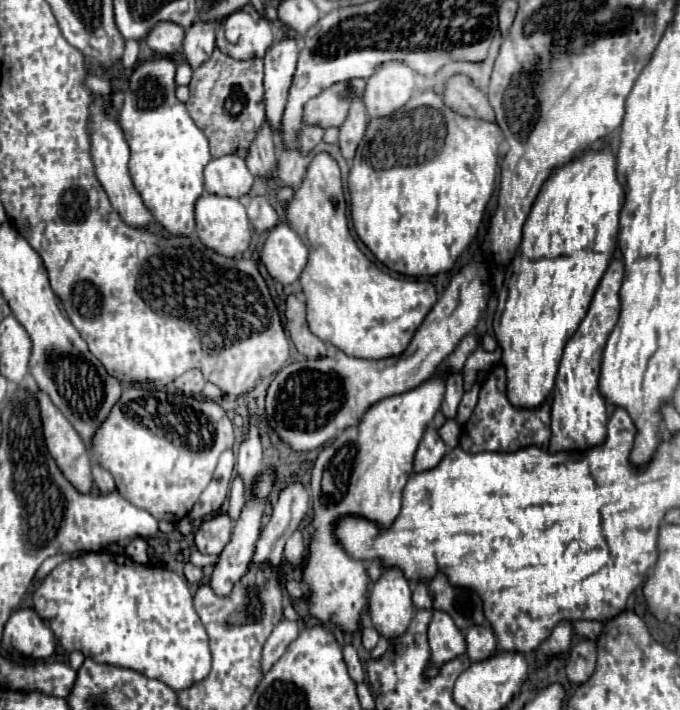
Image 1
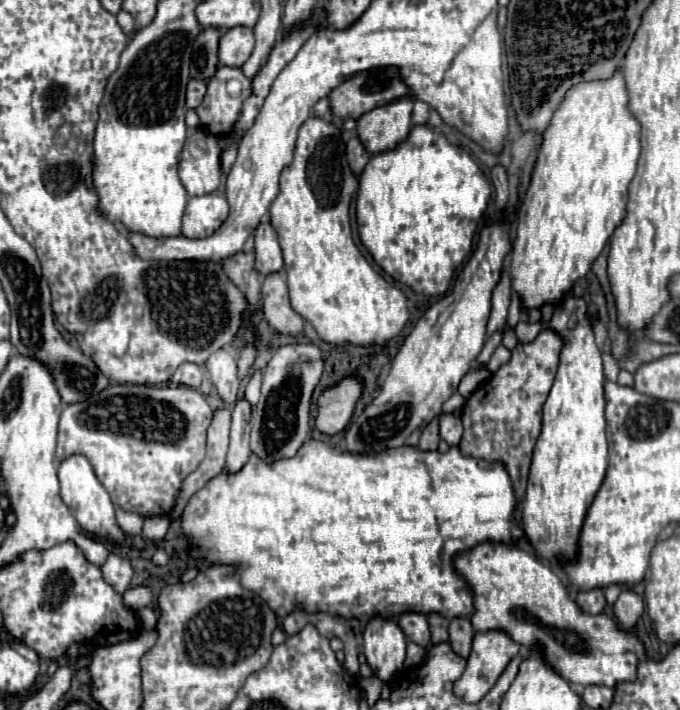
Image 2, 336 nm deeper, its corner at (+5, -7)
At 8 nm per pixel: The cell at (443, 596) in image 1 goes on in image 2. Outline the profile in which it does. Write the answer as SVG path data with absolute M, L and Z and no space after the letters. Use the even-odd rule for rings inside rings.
M428 614L428 624L430 624L430 632L432 632L432 644L448 642L450 622L442 614Z

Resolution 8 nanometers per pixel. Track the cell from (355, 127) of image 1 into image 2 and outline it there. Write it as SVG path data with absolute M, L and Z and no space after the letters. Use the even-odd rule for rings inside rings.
M356 136L348 140L348 144L346 144L346 156L348 156L348 164L350 164L352 172L356 176L360 176L360 172L366 166L366 162L370 160L370 154L366 152L366 148L362 146L362 142Z

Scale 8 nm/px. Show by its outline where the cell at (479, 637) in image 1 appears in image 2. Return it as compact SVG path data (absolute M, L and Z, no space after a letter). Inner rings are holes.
M452 618L452 622L450 622L450 644L458 656L462 656L462 658L470 656L474 634L476 632L472 628L470 618Z

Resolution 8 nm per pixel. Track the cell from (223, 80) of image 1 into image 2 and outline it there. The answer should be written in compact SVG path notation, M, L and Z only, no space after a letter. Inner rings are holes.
M220 66L208 80L204 102L196 108L200 124L212 136L228 136L242 112L244 100L252 94L252 82L242 74L242 68Z

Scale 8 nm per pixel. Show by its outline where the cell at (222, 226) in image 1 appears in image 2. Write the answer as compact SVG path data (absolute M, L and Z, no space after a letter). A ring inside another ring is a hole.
M222 194L190 198L182 218L182 234L186 238L206 238L222 226L228 212L230 206Z

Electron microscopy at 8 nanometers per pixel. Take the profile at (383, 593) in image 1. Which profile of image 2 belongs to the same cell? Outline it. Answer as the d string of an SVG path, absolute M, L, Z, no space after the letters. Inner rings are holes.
M374 616L364 630L364 654L380 680L390 680L404 662L406 636L394 620Z

